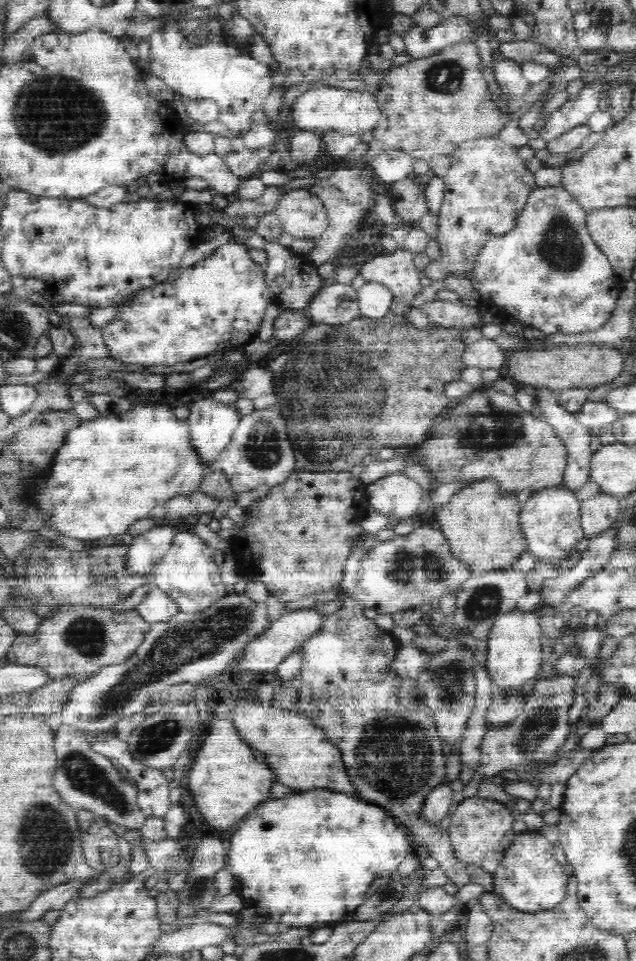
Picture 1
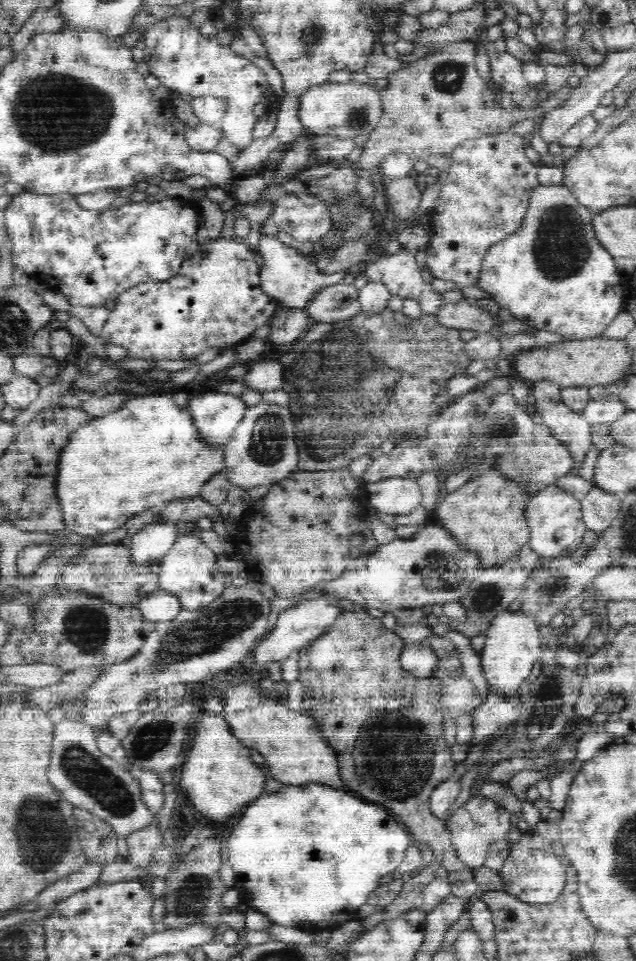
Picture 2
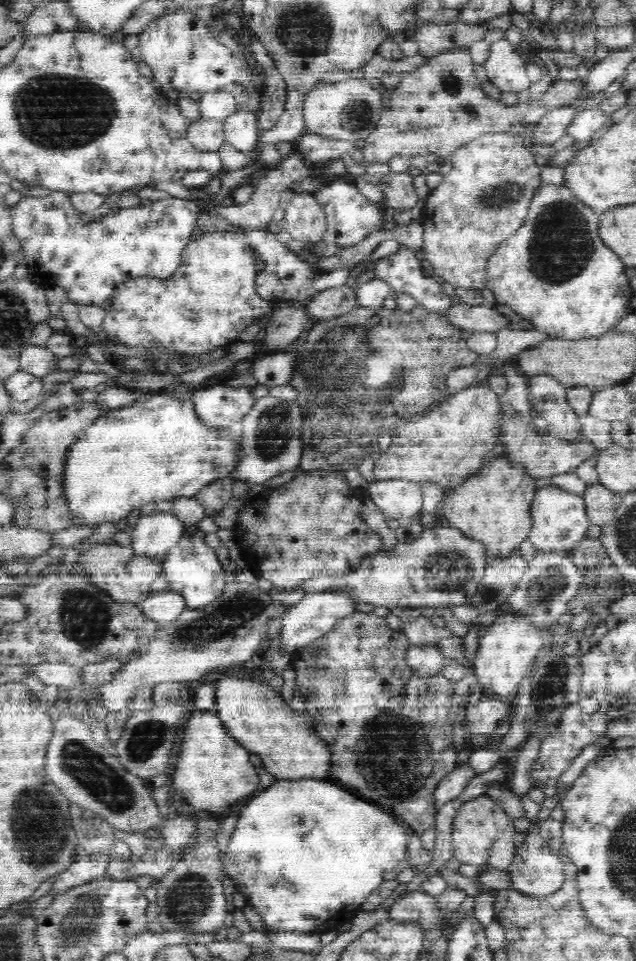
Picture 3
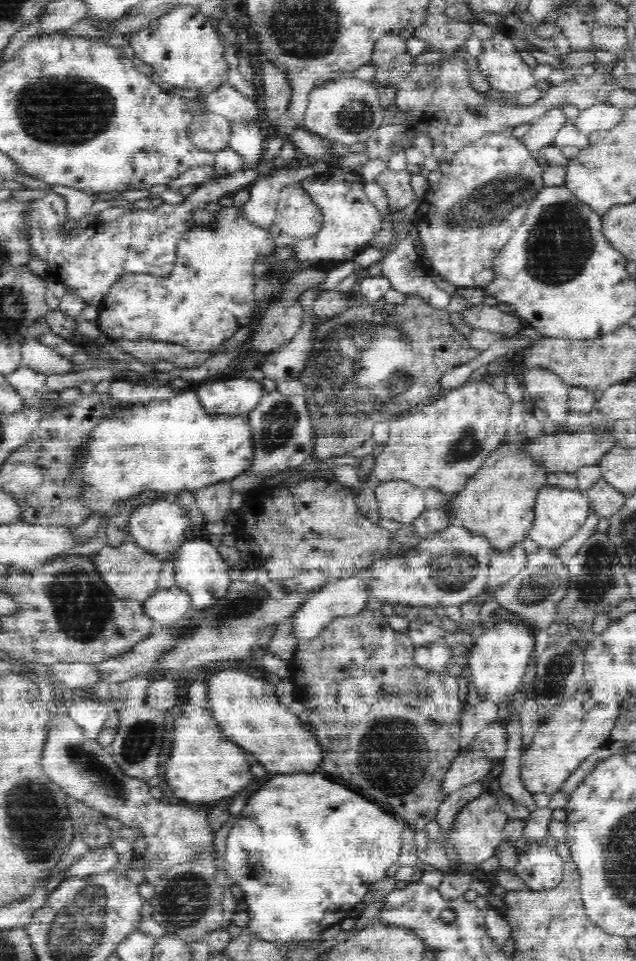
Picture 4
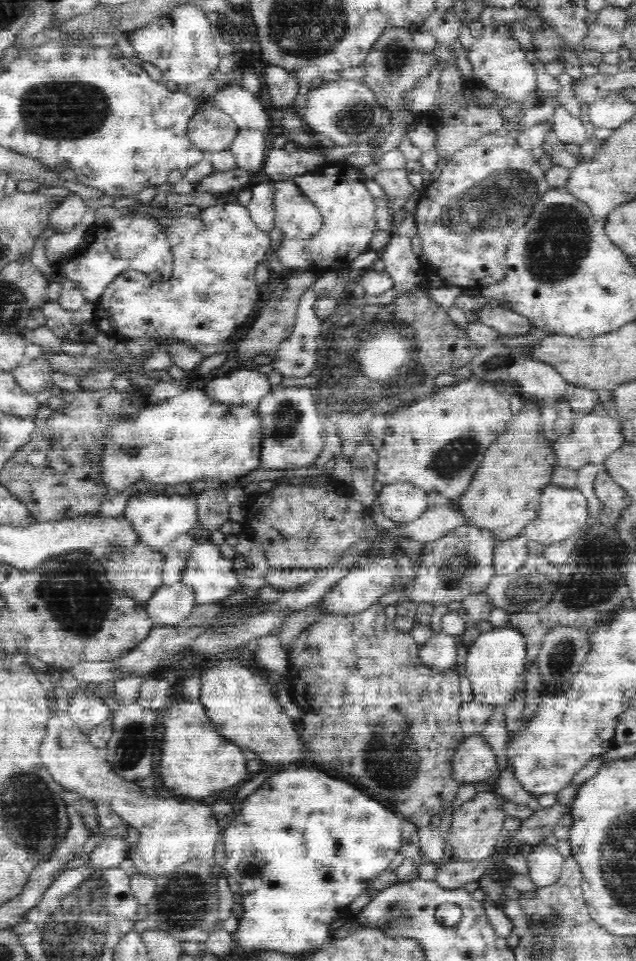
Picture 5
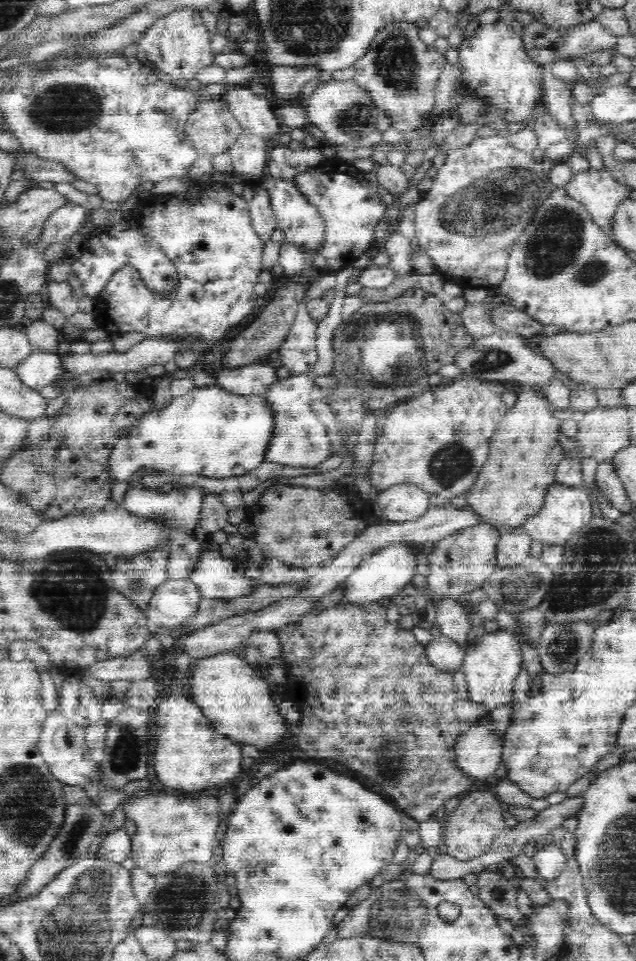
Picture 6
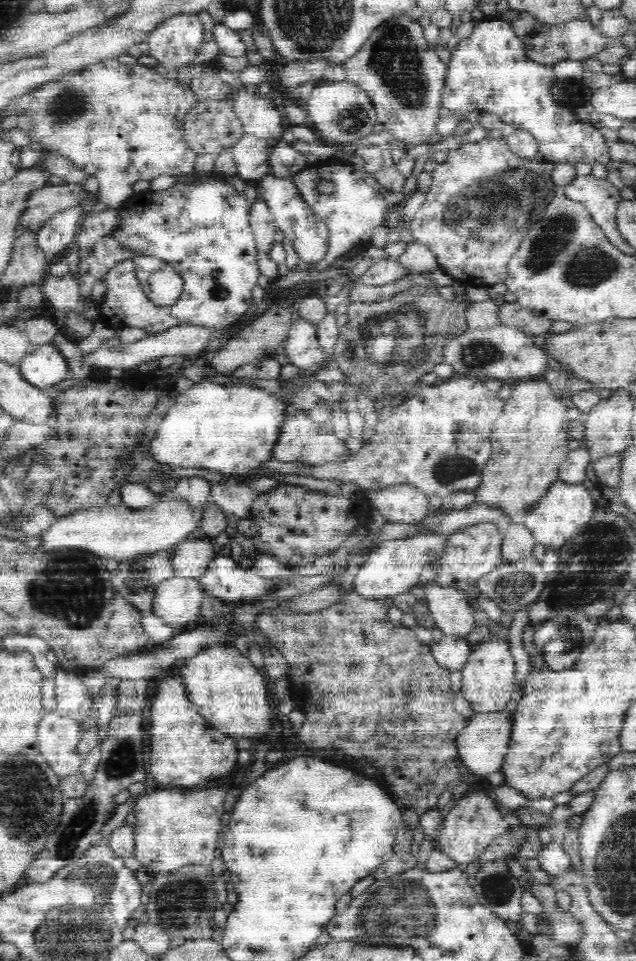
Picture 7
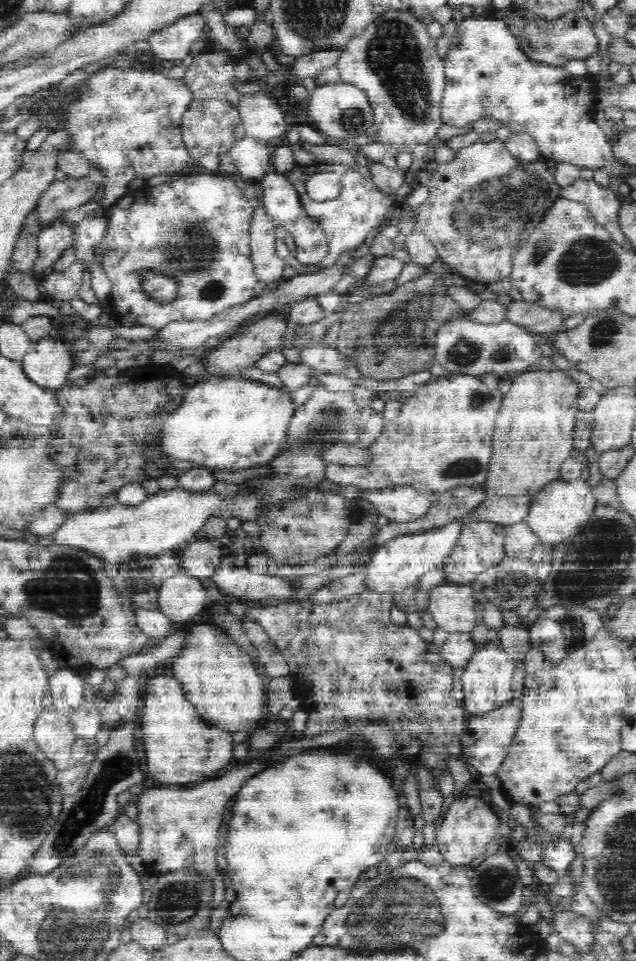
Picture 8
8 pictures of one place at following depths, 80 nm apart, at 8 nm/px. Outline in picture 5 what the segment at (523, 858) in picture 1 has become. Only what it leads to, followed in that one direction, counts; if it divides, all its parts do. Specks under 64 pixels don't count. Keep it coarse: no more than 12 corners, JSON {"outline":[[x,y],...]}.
{"outline":[[533,845],[529,877],[538,886],[556,882],[564,856],[553,845]]}

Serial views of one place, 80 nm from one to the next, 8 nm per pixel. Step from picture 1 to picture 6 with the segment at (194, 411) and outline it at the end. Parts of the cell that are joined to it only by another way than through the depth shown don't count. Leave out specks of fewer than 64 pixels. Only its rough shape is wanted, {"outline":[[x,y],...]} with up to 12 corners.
{"outline":[[270,361],[216,374],[216,384],[242,394],[266,394],[278,382]]}

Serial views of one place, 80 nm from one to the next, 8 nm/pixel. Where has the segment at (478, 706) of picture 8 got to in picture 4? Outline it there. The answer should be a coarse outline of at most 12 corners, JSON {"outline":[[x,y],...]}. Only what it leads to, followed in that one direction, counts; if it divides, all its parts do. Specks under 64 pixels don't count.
{"outline":[[524,625],[477,636],[468,662],[480,700],[514,697],[534,644]]}

